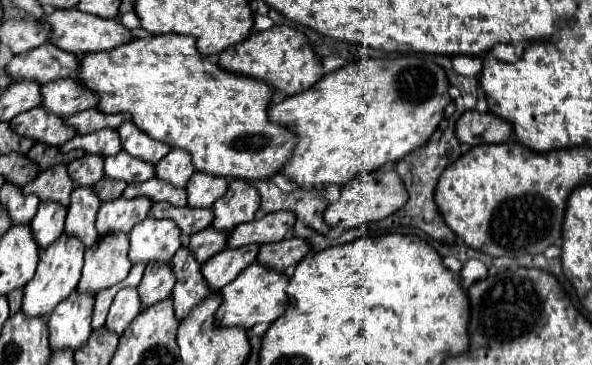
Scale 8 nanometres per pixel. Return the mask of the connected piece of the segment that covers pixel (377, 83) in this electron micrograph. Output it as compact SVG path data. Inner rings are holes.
M400 56L392 60L366 58L322 76L310 90L288 96L282 102L272 104L268 110L272 122L290 128L298 136L298 144L282 174L288 174L296 186L306 188L324 188L330 184L344 186L358 174L378 170L388 160L404 158L424 146L436 132L440 120L444 118L444 108L450 104L448 88L450 82L444 68L420 56Z

